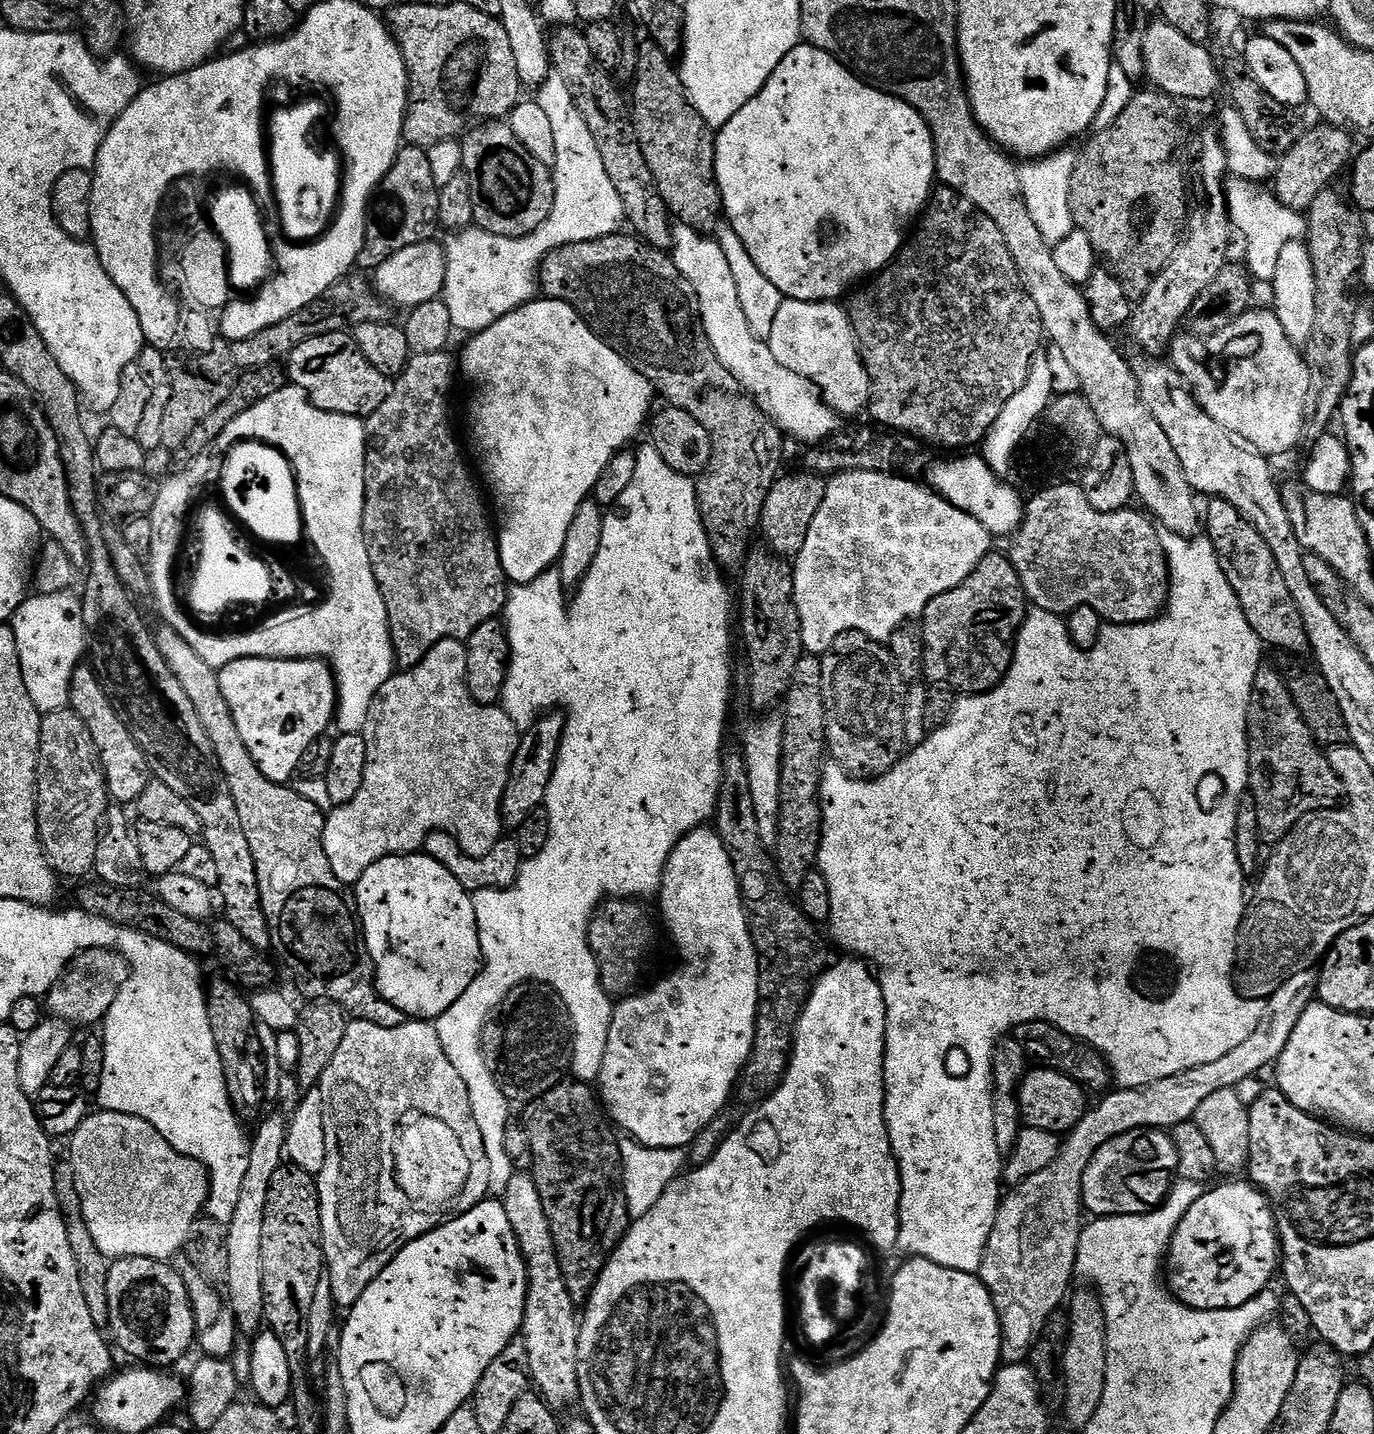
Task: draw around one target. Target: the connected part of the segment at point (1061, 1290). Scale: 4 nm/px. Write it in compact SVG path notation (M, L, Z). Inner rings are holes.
M1312 970L1295 972L1265 1003L1254 1034L1250 1034L1246 1042L1234 1046L1230 1054L1222 1054L1222 1058L1214 1062L1199 1064L1194 1066L1194 1070L1182 1070L1182 1074L1174 1074L1146 1086L1117 1087L1116 1092L1109 1091L1109 1096L1097 1104L1095 1101L1082 1122L1078 1122L1078 1126L1063 1137L1058 1158L1054 1158L1046 1170L1030 1174L1026 1182L1015 1185L1012 1193L1001 1199L978 1275L986 1290L990 1290L994 1310L998 1310L1002 1330L1000 1359L1004 1364L1022 1364L1031 1357L1040 1332L1065 1303L1073 1287L1082 1227L1082 1178L1086 1174L1086 1166L1090 1166L1090 1158L1094 1158L1106 1142L1122 1134L1130 1134L1130 1130L1171 1130L1179 1123L1191 1121L1198 1106L1202 1106L1210 1094L1235 1088L1238 1082L1255 1076L1262 1066L1275 1064L1282 1050L1286 1050L1286 1042L1290 1042L1294 1026L1298 1026L1298 1018L1302 1018L1308 1005L1313 1003L1317 979L1317 973Z

